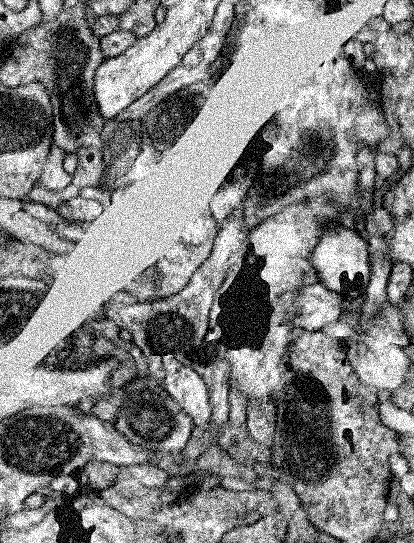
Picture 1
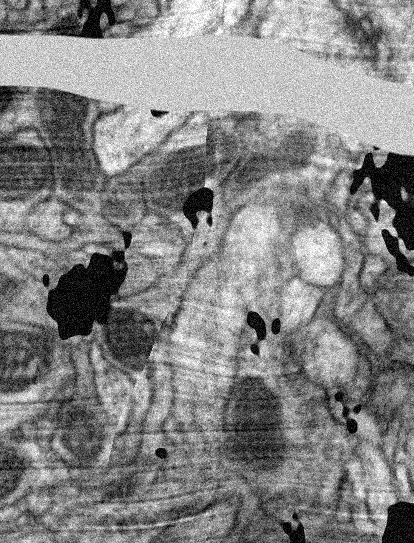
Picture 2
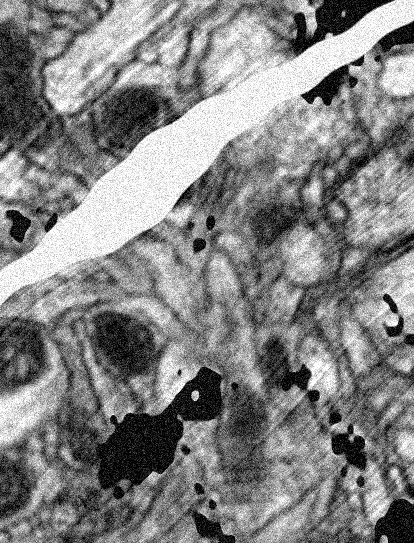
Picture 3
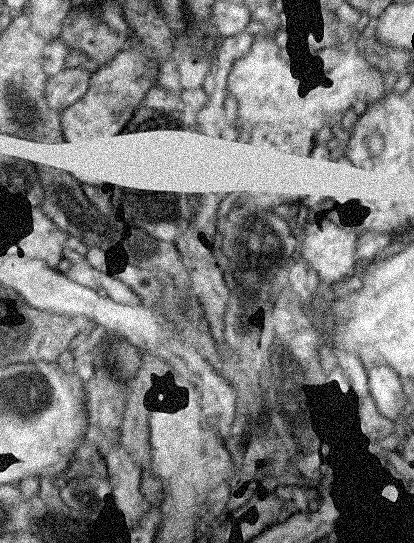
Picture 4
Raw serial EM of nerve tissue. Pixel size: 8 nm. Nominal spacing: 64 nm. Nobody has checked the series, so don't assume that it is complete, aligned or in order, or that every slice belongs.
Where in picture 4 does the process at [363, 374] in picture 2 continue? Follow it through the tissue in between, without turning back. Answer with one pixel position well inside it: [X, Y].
[373, 427]

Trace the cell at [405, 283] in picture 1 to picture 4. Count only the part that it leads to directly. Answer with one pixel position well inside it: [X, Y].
[370, 243]

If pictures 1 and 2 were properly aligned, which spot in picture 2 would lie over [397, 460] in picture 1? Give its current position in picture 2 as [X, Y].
[349, 459]

